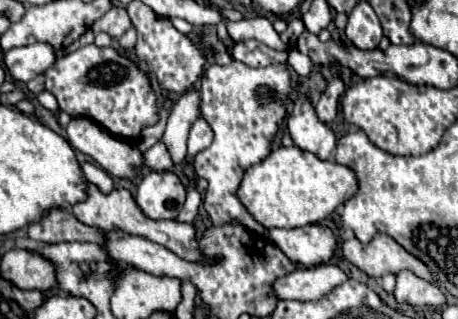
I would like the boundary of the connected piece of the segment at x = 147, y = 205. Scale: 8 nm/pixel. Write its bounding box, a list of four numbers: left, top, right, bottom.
[136,172,186,218]

